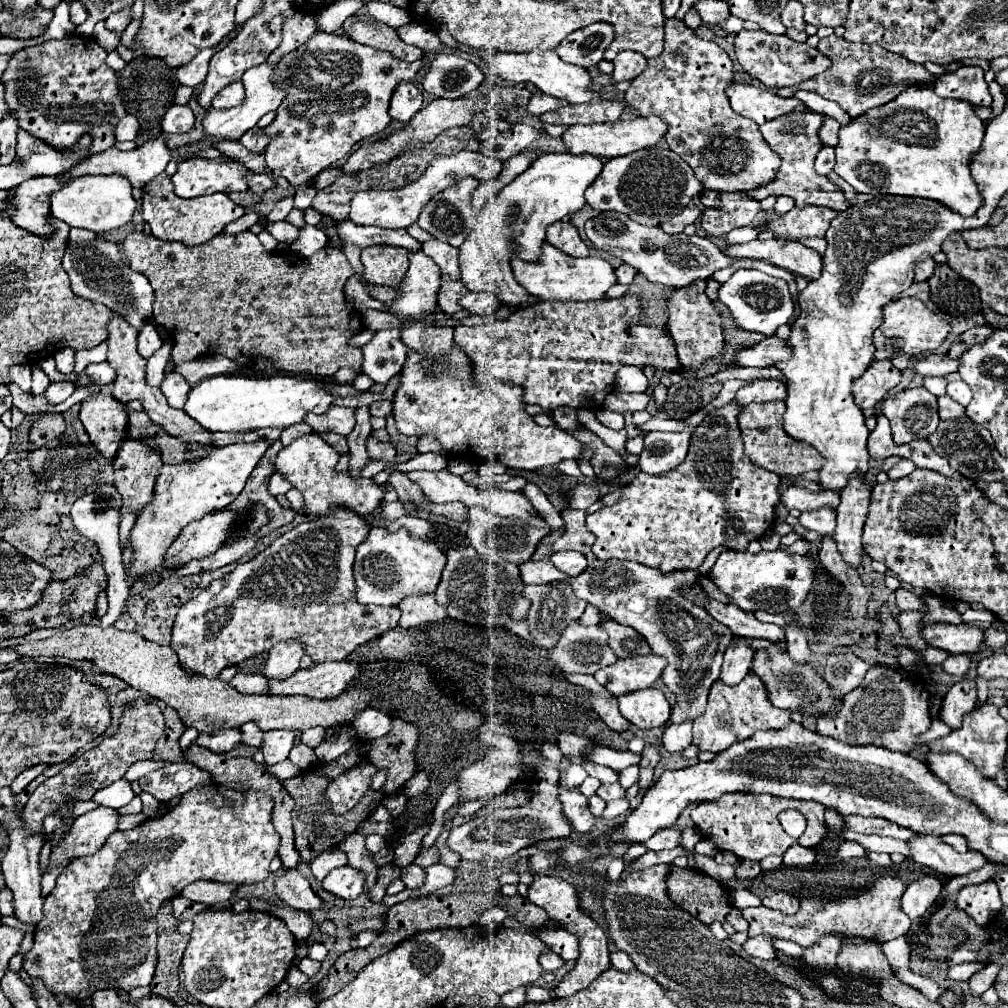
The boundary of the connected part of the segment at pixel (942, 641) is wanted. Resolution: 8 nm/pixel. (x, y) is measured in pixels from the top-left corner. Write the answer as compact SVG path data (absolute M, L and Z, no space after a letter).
M930 624L922 630L922 638L928 646L940 648L948 654L972 654L980 650L984 642L984 632L978 626L968 624Z

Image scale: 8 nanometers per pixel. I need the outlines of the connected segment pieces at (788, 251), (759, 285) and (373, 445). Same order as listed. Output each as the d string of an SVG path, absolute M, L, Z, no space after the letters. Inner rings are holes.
M752 240L746 244L728 244L722 248L722 252L730 258L754 258L754 260L766 260L774 266L780 266L788 272L796 272L804 278L816 280L820 278L822 270L822 256L806 248L800 242L788 242L788 240Z
M738 270L732 274L728 282L722 284L718 292L722 304L726 304L732 312L732 318L736 324L744 330L750 332L760 332L764 336L772 336L782 324L788 324L792 312L794 312L794 302L788 292L788 284L780 278L768 276L758 270Z
M372 434L368 436L368 442L366 442L366 450L370 454L370 458L374 460L384 460L384 462L392 462L394 456L396 456L396 448L388 442L378 442L372 438Z

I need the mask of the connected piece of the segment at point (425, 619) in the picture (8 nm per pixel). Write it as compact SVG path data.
M422 594L422 596L412 596L406 598L404 602L398 604L402 616L398 626L402 628L414 628L414 626L426 626L434 624L446 618L444 606L440 606L434 600L434 594Z

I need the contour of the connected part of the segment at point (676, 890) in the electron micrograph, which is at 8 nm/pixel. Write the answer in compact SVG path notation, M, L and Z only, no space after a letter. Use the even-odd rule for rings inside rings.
M672 866L668 878L668 896L704 924L712 924L714 920L724 922L726 914L730 912L726 890L714 878L694 868Z

